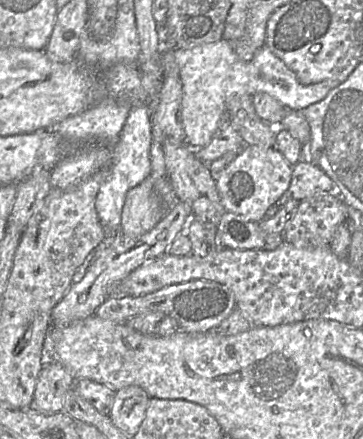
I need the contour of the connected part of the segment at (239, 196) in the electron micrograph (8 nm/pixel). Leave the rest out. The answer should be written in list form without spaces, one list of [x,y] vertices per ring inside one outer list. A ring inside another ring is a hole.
[[[245,145],[217,178],[217,189],[225,209],[253,222],[261,222],[268,208],[289,188],[293,175],[290,164],[277,147]]]

